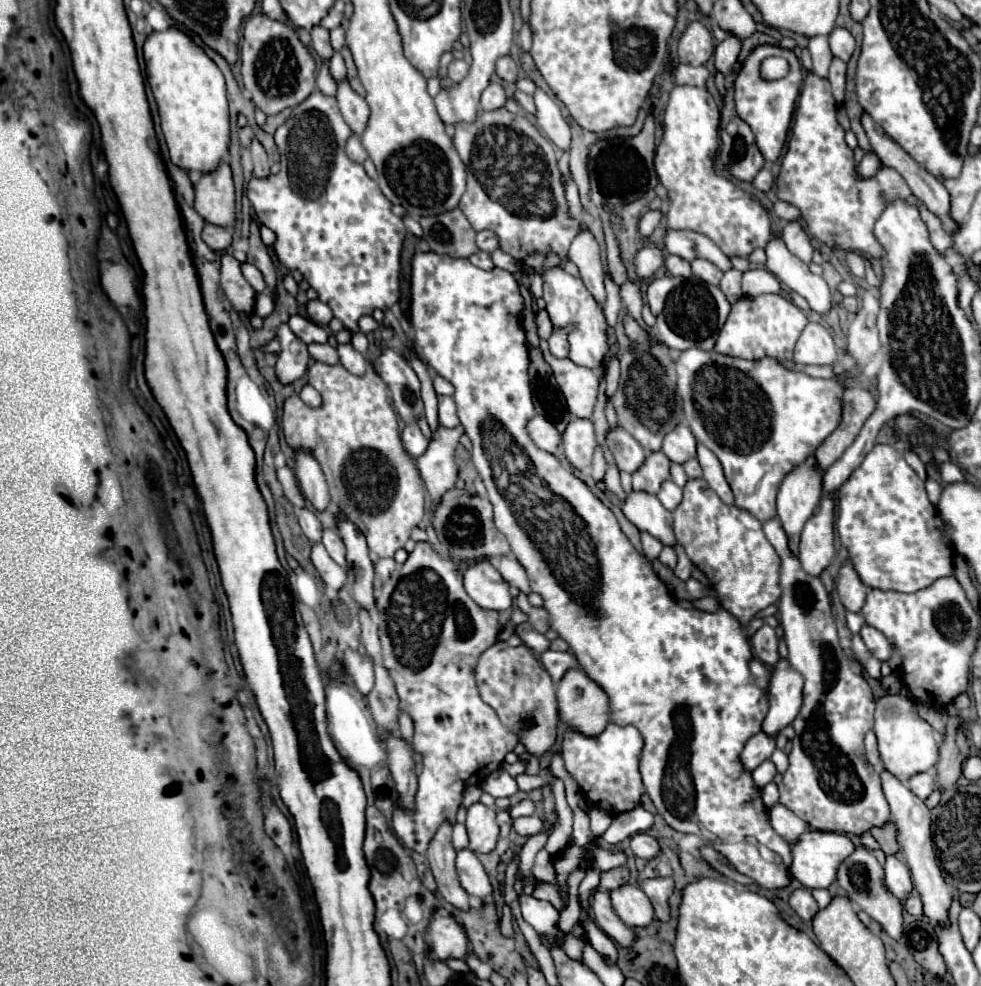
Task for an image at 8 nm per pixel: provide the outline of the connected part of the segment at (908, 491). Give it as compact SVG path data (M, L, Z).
M874 445L862 465L838 489L836 531L840 543L850 551L856 573L860 573L864 585L872 589L916 593L940 577L954 575L954 551L950 549L944 521L940 519L936 507L928 501L924 481L892 445Z

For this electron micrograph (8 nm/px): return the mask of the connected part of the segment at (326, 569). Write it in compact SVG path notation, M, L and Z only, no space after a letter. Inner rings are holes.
M322 543L312 545L312 563L328 587L332 587L336 591L342 589L342 585L346 583L346 569L336 565L336 561L332 561L332 557L328 557Z

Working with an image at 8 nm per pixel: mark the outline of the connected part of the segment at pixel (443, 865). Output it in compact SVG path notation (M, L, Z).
M444 823L438 833L434 835L434 839L430 841L426 859L430 863L432 875L438 883L438 891L440 895L454 905L456 909L462 911L470 911L472 909L472 899L468 897L468 893L464 893L458 875L456 875L456 867L454 867L454 859L456 859L456 849L450 843L450 835L452 835L452 827L450 823Z

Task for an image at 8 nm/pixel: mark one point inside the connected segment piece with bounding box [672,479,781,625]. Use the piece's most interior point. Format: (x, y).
(726, 543)

